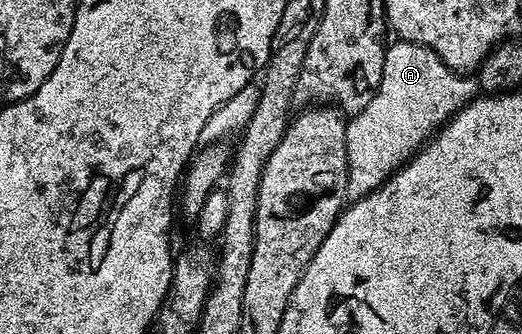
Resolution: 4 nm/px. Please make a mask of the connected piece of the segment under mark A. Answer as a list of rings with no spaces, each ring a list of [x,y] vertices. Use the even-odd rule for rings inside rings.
[[[391,41],[384,56],[384,76],[380,76],[380,84],[374,89],[372,100],[368,100],[368,108],[346,122],[346,155],[350,165],[347,195],[351,199],[363,198],[377,186],[387,182],[453,118],[457,110],[464,109],[479,94],[477,81],[473,77],[460,75],[448,68],[448,64],[444,64],[444,60],[440,60],[440,56],[432,52],[432,48],[415,42]]]

